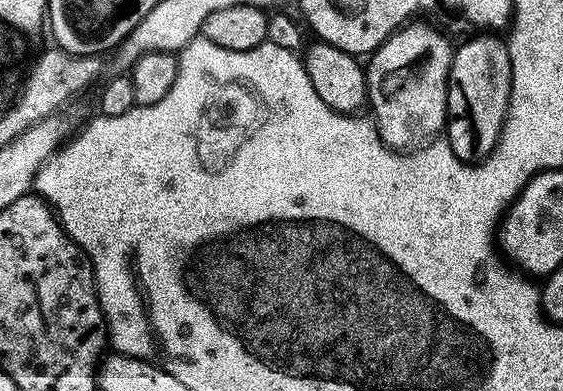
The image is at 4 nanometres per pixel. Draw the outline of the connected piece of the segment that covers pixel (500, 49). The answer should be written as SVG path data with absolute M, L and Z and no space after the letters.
M477 33L474 39L458 46L453 55L452 86L456 93L449 96L449 114L447 119L447 142L457 158L464 163L475 163L485 159L495 149L509 112L509 98L513 88L513 62L509 56L508 42L497 33Z

